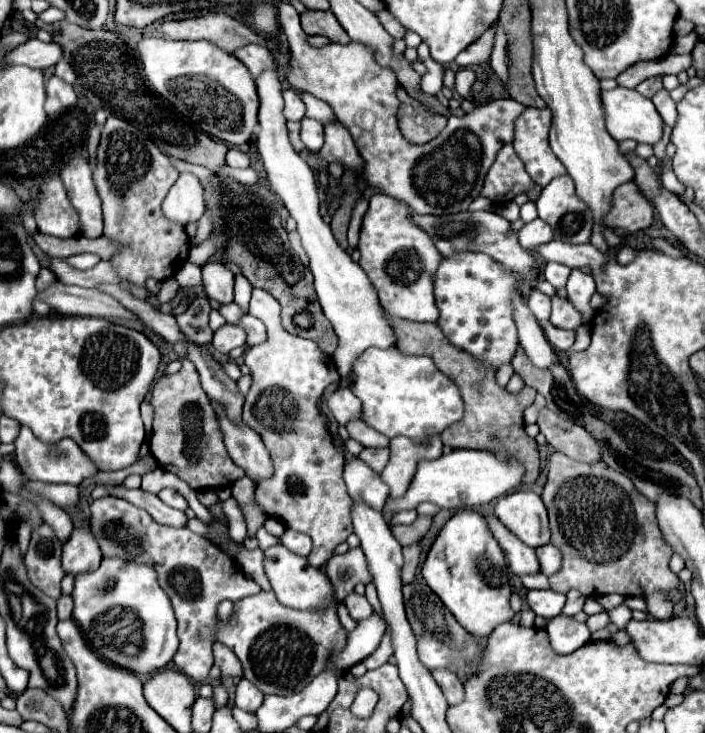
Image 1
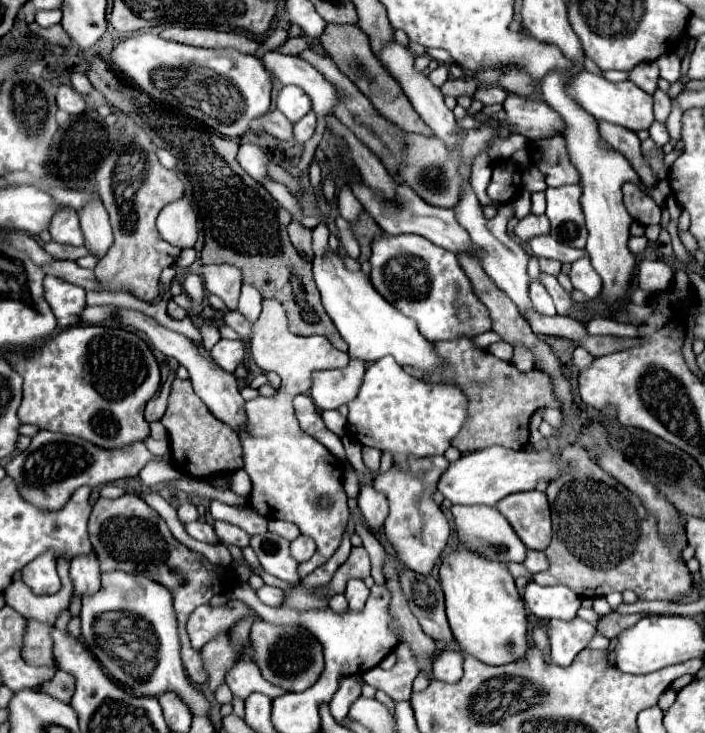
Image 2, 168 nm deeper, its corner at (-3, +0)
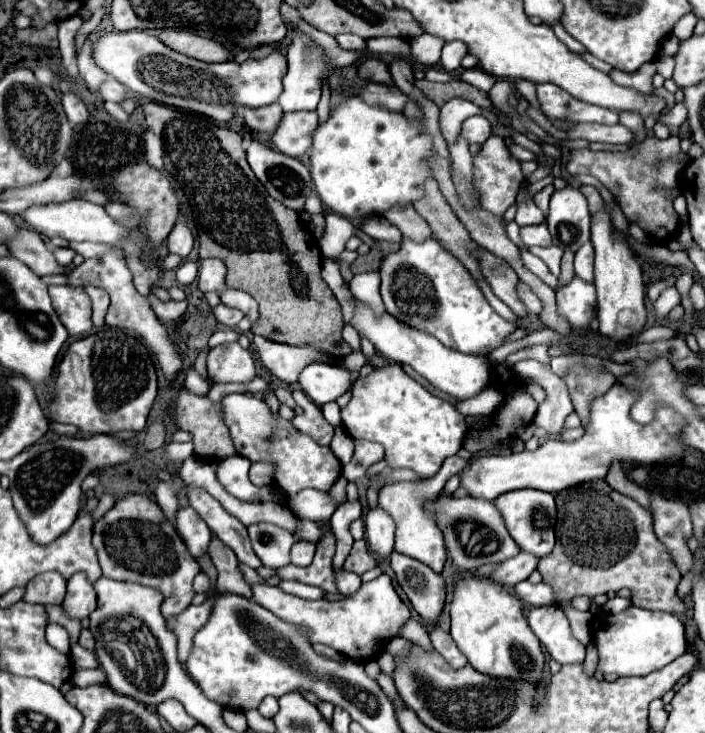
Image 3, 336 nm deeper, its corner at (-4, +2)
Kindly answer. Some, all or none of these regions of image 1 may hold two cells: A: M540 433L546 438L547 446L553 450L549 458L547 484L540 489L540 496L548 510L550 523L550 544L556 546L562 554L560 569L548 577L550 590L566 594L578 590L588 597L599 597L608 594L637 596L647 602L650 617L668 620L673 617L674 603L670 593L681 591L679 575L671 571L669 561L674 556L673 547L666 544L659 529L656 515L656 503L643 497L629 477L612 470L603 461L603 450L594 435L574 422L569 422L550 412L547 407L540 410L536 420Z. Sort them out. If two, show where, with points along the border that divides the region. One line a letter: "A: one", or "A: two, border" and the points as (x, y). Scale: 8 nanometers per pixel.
A: two, border (553, 451), (562, 451), (577, 461), (602, 461)

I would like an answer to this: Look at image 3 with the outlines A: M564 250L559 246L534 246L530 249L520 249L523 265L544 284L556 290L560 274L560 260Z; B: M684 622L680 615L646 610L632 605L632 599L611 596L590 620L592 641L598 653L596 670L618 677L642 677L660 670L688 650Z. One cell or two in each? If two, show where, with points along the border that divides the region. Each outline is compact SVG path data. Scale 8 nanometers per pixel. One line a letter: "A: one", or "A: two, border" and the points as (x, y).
A: two, border (530, 249), (544, 263), (557, 277)
B: two, border (632, 605), (615, 612), (600, 609)

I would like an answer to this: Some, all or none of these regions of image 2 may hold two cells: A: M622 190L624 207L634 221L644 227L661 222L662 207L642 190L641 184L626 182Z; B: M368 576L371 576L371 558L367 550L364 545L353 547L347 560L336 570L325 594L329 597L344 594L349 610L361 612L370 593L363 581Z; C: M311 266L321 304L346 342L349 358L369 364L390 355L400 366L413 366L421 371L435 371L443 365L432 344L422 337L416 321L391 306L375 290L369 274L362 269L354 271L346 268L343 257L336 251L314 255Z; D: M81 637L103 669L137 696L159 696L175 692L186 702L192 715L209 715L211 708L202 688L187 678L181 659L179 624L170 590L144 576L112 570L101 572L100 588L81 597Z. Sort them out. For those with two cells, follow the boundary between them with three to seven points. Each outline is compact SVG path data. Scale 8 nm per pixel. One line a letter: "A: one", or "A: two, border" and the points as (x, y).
A: one
B: two, border (362, 580), (352, 578), (346, 584), (344, 594)
C: one
D: one

